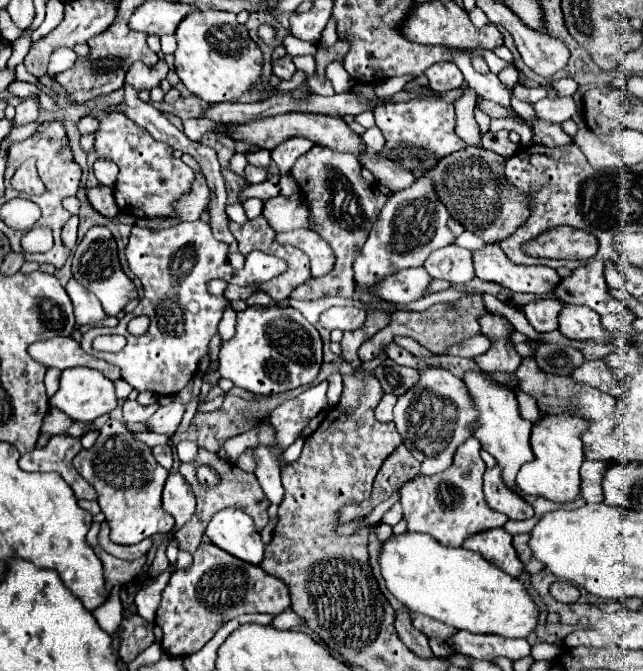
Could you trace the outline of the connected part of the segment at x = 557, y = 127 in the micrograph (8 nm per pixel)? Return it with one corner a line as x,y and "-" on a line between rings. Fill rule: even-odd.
533,118
533,120
525,120
525,124
531,126
533,130
533,142
535,144
543,144
543,146
549,146
549,148
555,148
555,146
567,146
571,144
573,140
563,132
561,124
553,124
553,122
547,122
543,118

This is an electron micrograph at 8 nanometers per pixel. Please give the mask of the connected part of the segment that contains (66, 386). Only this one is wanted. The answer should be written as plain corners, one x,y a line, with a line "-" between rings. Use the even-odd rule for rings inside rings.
69,368
61,374
61,388
51,398
51,406
63,410
75,422
93,422
95,418
109,414
117,408
115,386
109,378
105,378
101,372
93,368

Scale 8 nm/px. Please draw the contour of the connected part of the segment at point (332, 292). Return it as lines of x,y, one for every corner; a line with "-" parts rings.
313,146
307,154
303,154
291,174
301,186
301,192
305,194
311,212
313,212
313,224
319,236
329,242
333,248
337,262
331,274
323,278
311,278
307,284
299,286
291,296
301,300
317,300
325,296
353,296
355,294
355,280
353,280
353,260
357,252
361,252
373,222
377,220
381,208
387,202
387,196
383,196
377,188
377,184
369,184
361,176
361,164
357,156
349,152
333,152
323,146

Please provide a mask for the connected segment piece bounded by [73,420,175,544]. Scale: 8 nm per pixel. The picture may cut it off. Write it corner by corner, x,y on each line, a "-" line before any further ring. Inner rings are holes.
107,420
91,450
83,450
73,460
79,474
97,490
97,502
111,526
115,544
137,544
153,534
167,534
175,522
161,508
161,490
169,472
153,458
151,448
137,442
123,422

